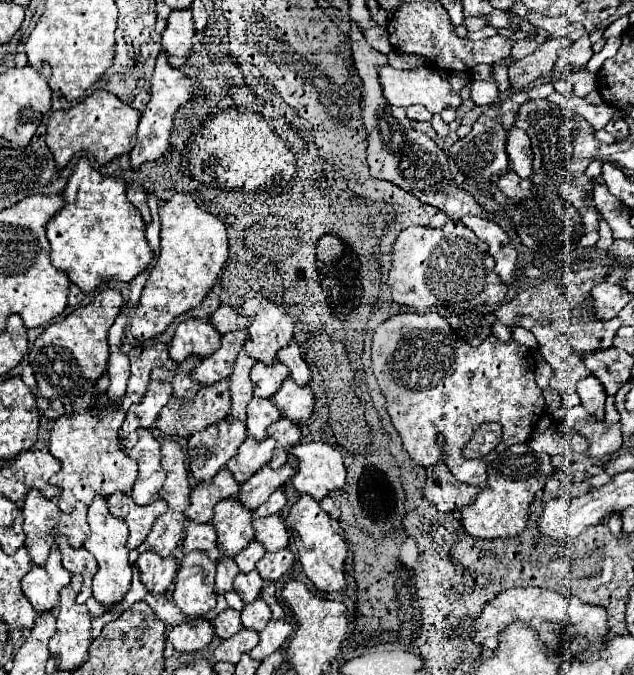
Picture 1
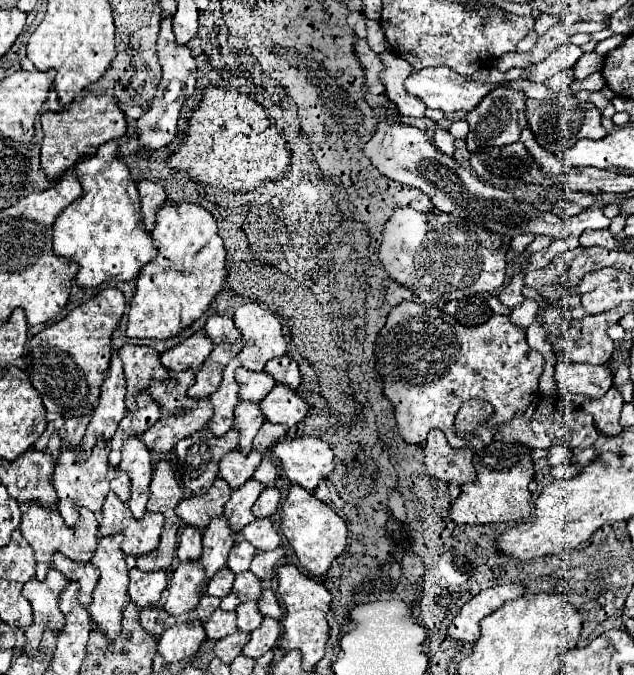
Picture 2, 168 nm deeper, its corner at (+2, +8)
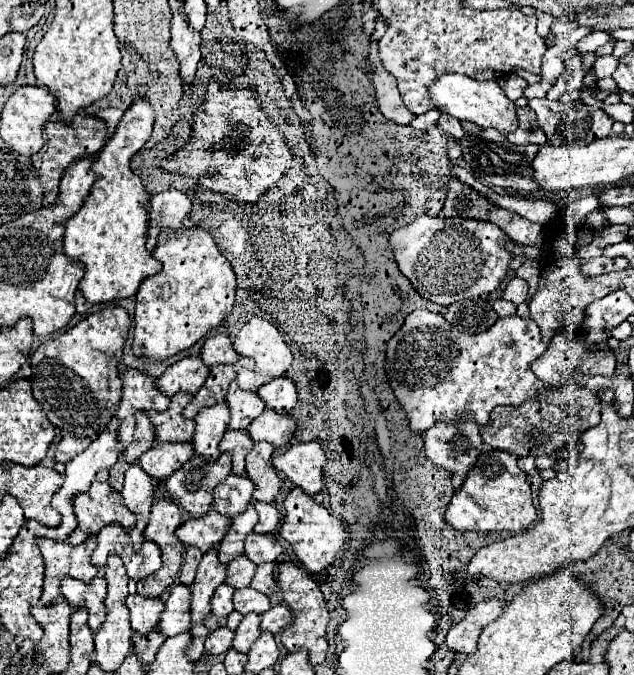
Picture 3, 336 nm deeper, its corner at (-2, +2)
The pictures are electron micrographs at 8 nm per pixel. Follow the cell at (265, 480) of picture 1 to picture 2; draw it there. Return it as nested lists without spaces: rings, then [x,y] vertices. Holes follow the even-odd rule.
[[[247,480],[239,490],[231,492],[229,502],[225,504],[225,518],[229,520],[229,526],[233,532],[243,530],[243,526],[251,524],[255,520],[251,506],[255,504],[255,500],[259,498],[263,490],[263,484],[259,484],[257,480]]]

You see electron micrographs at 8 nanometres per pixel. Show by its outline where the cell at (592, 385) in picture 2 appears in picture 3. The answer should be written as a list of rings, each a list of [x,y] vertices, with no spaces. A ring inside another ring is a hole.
[[[561,332],[553,336],[545,354],[539,360],[535,360],[531,368],[535,376],[543,380],[545,386],[553,386],[553,388],[567,386],[567,384],[583,386],[585,380],[591,376],[615,376],[615,354],[613,356],[587,356],[587,352],[583,352],[583,344],[579,344],[579,338],[575,338],[569,332]],[[563,370],[571,370],[571,374],[563,374]]]

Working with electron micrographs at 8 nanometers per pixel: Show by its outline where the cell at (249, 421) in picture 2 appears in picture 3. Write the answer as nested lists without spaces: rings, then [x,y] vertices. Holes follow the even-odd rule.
[[[227,430],[221,440],[221,450],[233,454],[233,474],[245,474],[245,456],[253,448],[247,430]]]

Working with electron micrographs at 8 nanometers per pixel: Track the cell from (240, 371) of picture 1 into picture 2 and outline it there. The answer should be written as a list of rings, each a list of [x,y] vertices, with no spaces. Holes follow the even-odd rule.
[[[233,358],[227,364],[221,386],[209,396],[209,402],[213,406],[213,416],[207,422],[207,428],[209,428],[209,432],[213,432],[213,436],[223,436],[233,424],[233,408],[239,402],[239,396],[237,396],[239,386],[237,386],[237,382],[233,378],[235,368],[239,368],[237,358]]]

